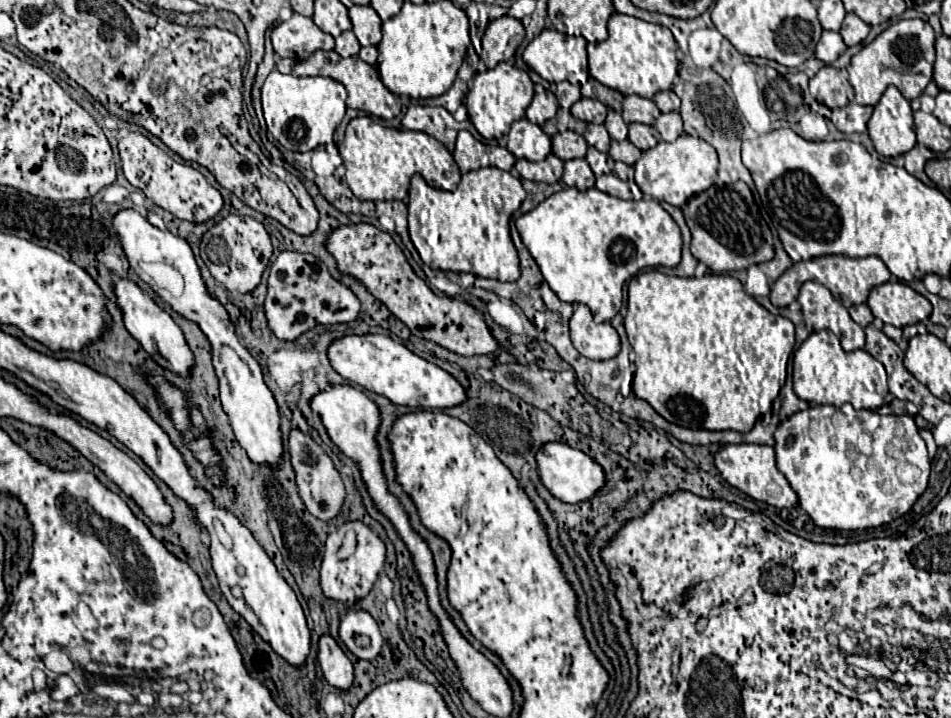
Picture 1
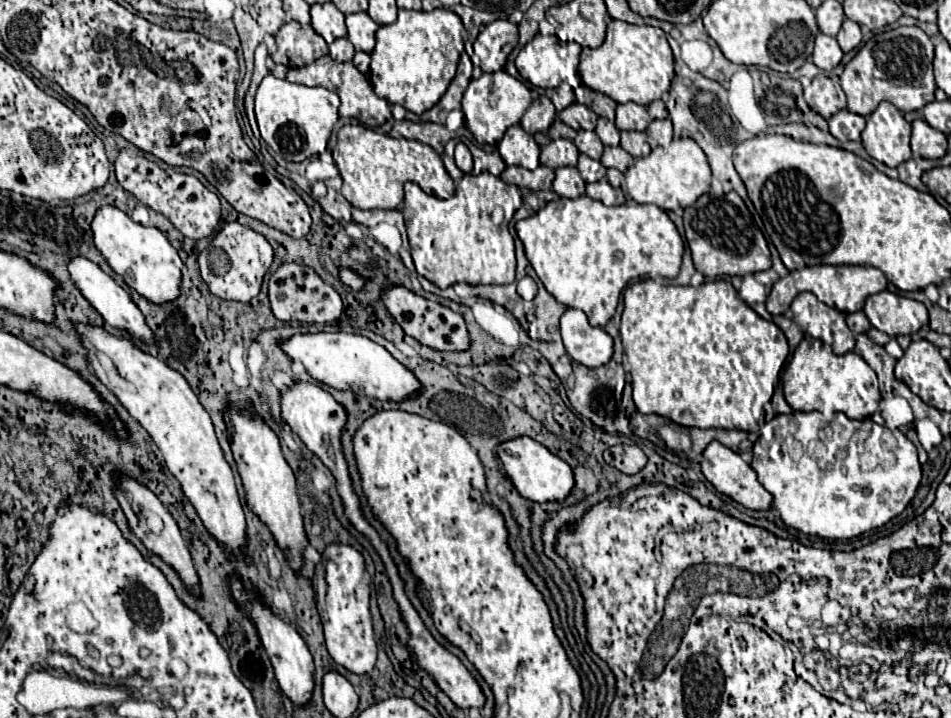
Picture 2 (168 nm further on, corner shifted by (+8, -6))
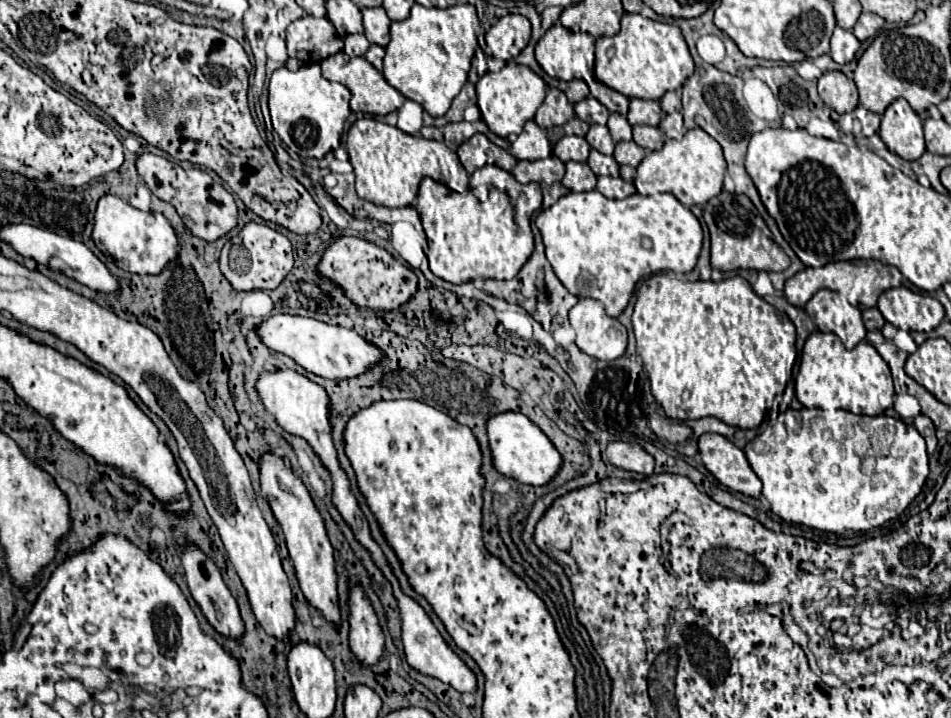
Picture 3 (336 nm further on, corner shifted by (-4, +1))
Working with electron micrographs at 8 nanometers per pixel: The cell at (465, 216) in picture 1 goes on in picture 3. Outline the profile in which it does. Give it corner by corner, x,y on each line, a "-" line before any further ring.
485,165
471,175
469,189
465,193
451,191
433,179
423,179
417,195
417,211
421,215
421,223
425,235
429,239
429,269
433,275
449,281
449,283
465,283
477,277
481,279
513,279
525,261
533,253
533,233
529,227
531,213
541,205
541,191
537,183
521,185
515,177
495,165

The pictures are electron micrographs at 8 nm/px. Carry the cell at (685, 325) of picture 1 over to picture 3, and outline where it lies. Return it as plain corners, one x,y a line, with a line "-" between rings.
655,273
647,277
641,287
637,289
637,301
635,301
635,311
633,311
633,329
635,329
635,339
637,339
637,353
643,359
645,369
649,371
649,381
651,381
651,393
657,399
657,403
665,409
667,417
671,419
701,419
701,417
717,417
725,421
727,425
741,427
741,429
755,429
761,425
767,409
771,407
775,395
783,393
787,381
792,378
793,365
797,359
797,349
795,349
795,325
787,315
779,313
775,307
771,307
763,297
759,297
753,287
739,275
723,279
719,283
715,281
681,281
675,277
669,277
665,273

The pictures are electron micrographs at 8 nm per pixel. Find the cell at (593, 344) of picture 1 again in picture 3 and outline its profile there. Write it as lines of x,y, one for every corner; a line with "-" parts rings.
579,299
579,303
569,311
571,327
577,333
577,347
603,361
617,359
625,353
627,331
625,327
609,317
603,305
595,299

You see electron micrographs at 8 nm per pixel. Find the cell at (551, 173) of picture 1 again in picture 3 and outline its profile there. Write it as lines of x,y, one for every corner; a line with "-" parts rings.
555,155
543,159
543,161
517,161
513,167
513,177
519,183
555,183
561,181
565,175
565,163
561,159
555,159

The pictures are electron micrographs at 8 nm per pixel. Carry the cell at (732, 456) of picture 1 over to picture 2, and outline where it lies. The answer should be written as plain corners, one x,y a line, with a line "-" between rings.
711,442
707,444
707,448
703,450
703,460
701,460
701,472
703,476
715,486
717,492
729,496
731,500
743,504
745,508
751,508
751,510
767,510
771,508
771,494
759,484
753,468
733,450
729,450
727,446
719,444
719,442

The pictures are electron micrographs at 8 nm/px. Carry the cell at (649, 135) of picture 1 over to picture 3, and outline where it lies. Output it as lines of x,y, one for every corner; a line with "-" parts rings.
635,125
633,127
633,141
647,149
647,151
655,151
661,149
665,143
665,135
659,127
651,127
651,125

